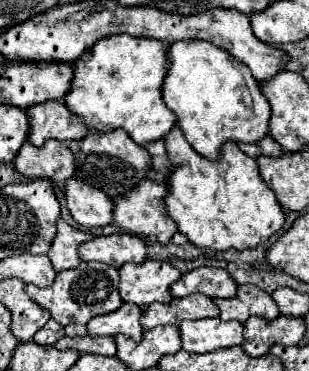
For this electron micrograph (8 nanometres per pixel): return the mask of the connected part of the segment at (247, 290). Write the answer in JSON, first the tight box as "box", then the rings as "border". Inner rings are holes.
{"box":[214,285,278,323],"border":[[[238,285],[238,293],[232,299],[214,299],[216,307],[220,309],[220,319],[222,321],[238,321],[244,323],[248,317],[256,315],[266,321],[276,319],[278,307],[274,299],[258,289],[256,285]]]}

